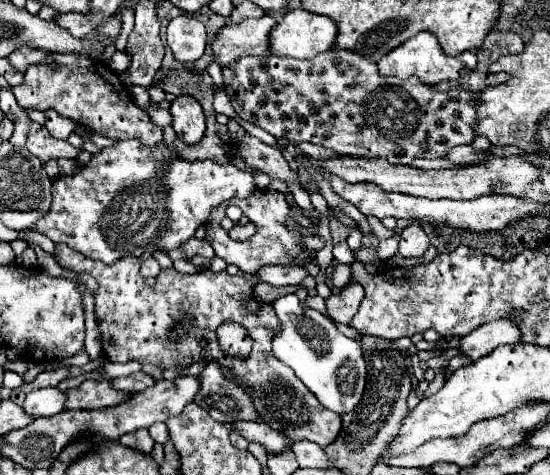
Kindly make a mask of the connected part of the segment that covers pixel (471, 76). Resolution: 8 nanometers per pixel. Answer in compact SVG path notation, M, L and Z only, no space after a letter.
M479 50L479 64L477 68L473 70L463 70L461 74L461 84L463 88L467 90L483 90L483 88L489 88L489 86L495 86L495 84L501 84L501 82L507 82L509 80L509 74L505 72L493 72L489 70L489 64L491 64L491 58L489 58L489 52L487 50Z

